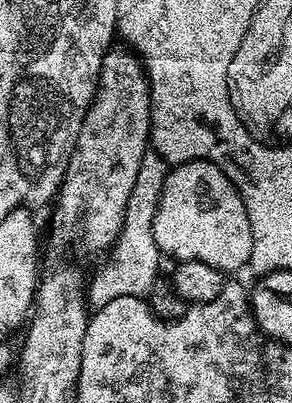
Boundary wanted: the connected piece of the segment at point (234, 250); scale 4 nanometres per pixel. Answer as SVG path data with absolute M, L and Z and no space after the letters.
M191 160L177 164L171 169L162 186L162 198L158 202L158 214L154 214L154 242L165 257L173 256L173 261L197 260L214 266L225 274L235 268L245 267L252 249L250 218L242 202L239 190L225 172L208 160Z

